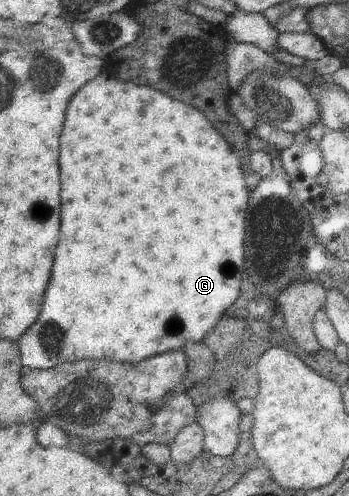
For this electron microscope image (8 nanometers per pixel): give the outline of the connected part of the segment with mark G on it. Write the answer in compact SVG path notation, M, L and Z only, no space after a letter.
M103 70L96 78L82 86L68 106L64 130L60 136L60 184L60 242L54 258L50 286L44 298L44 308L36 322L27 328L16 342L24 367L51 369L64 363L96 358L137 363L168 351L186 350L190 343L202 341L227 317L229 306L232 306L241 295L241 277L244 270L244 216L250 190L244 182L244 172L240 170L240 164L236 162L236 156L232 154L230 146L196 108L184 102L176 102L170 96L156 92L150 85L142 86L136 85L134 81L123 81Z

